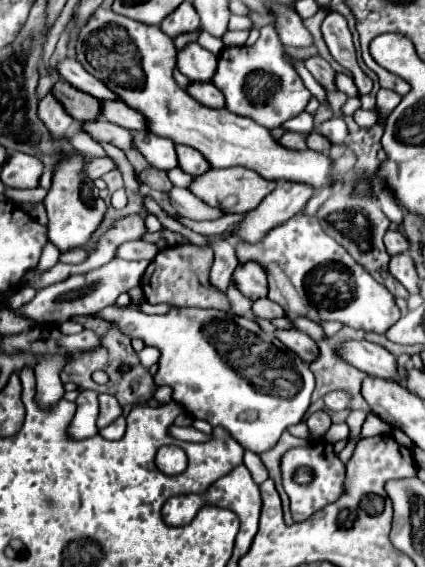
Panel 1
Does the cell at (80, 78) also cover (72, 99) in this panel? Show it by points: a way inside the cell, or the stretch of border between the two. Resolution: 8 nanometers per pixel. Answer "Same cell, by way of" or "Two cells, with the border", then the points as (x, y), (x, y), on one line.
Two cells, with the border (64, 81), (81, 90), (81, 92), (90, 94), (102, 101)

